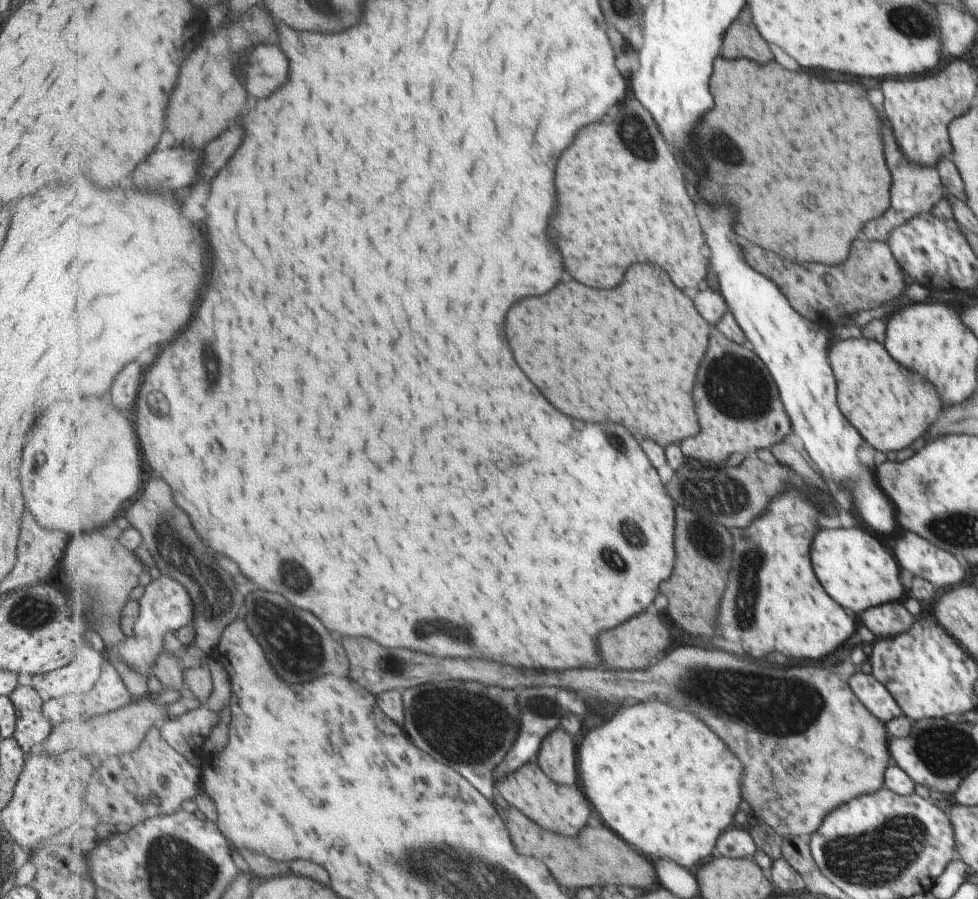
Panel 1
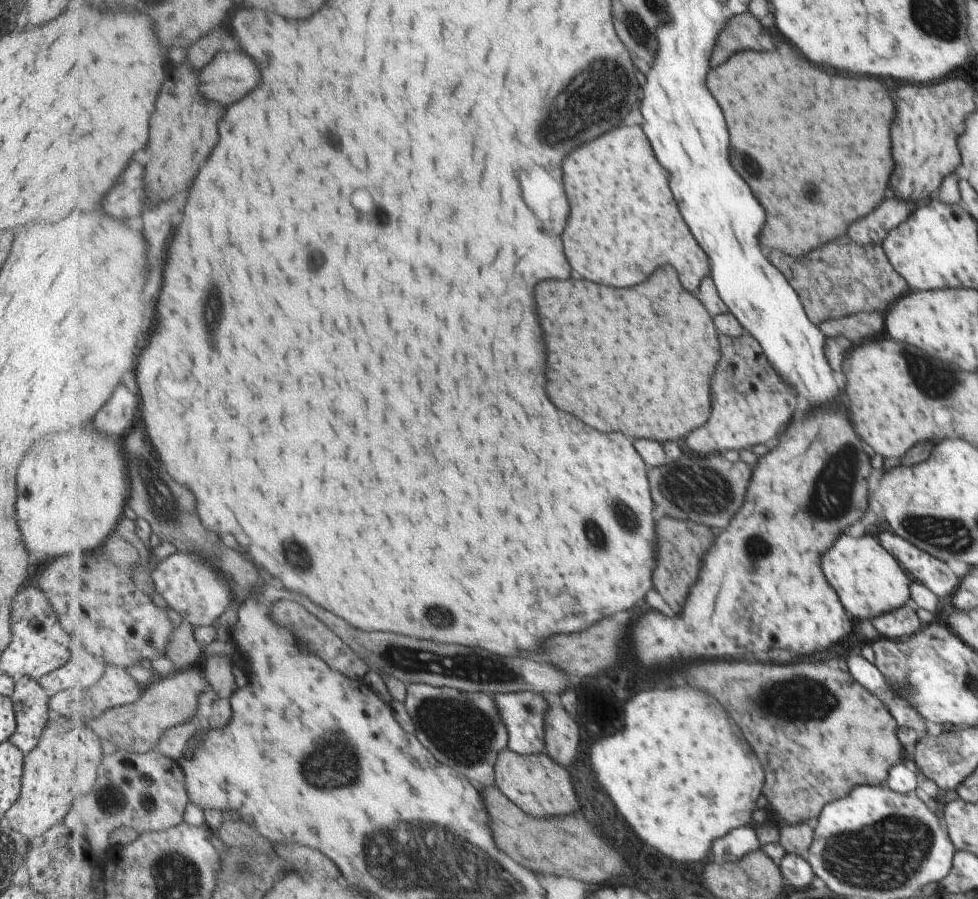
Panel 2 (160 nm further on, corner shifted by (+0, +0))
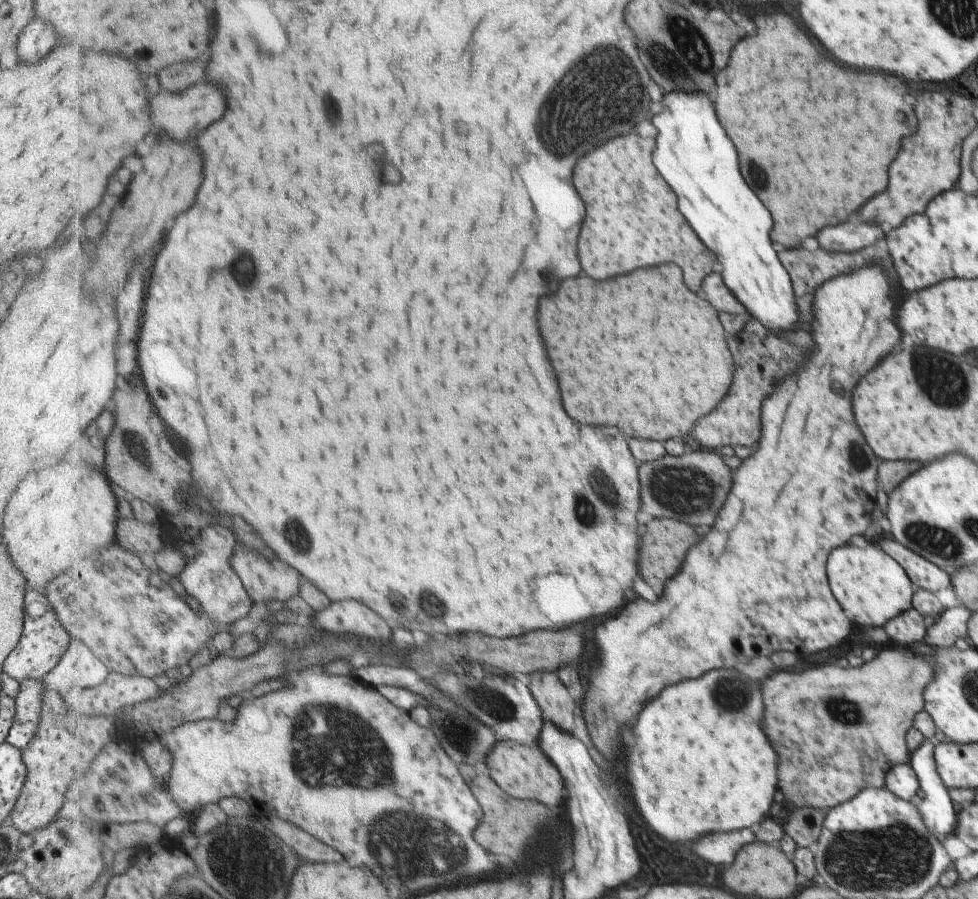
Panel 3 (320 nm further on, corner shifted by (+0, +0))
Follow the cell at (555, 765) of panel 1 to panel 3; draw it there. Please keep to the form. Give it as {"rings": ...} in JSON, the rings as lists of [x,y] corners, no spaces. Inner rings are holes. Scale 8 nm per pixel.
{"rings":[[[537,671],[529,674],[529,688],[541,707],[545,721],[553,721],[563,730],[575,726],[575,700],[555,672]]]}

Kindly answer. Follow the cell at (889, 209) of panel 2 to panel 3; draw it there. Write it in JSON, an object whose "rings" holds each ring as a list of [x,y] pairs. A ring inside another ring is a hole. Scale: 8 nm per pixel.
{"rings":[[[847,222],[847,224],[839,224],[839,226],[827,226],[825,230],[821,230],[821,234],[815,234],[815,240],[819,244],[818,248],[825,252],[854,253],[875,245],[879,236],[885,236],[885,230],[881,234],[875,230],[879,230],[879,228],[873,226],[873,232],[863,234],[863,226],[859,226],[859,224],[855,226],[855,224]]]}

